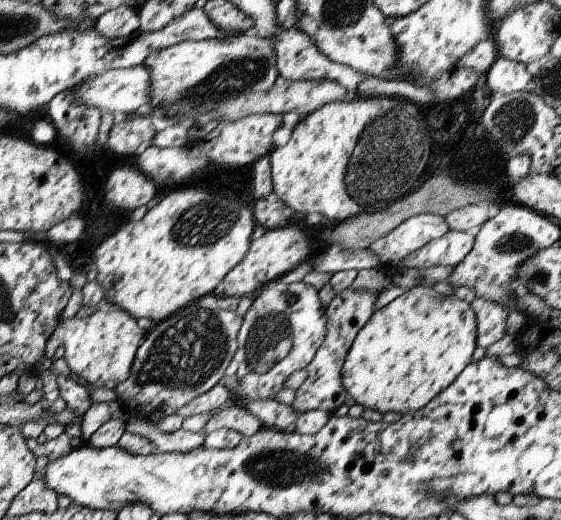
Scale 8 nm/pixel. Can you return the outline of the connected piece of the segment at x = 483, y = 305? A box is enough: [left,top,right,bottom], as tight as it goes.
[470,298,510,349]

